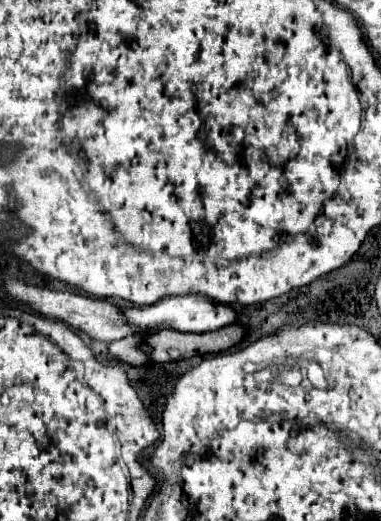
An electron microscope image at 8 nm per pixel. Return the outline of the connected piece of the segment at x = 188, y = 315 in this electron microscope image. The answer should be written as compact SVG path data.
M173 296L167 300L161 300L157 304L151 306L133 306L133 308L125 308L125 316L131 324L137 326L157 326L157 324L165 324L165 326L173 326L179 332L209 332L209 330L217 330L223 326L229 326L233 322L239 320L239 312L235 312L231 306L227 304L219 304L215 300L209 300L205 296Z

